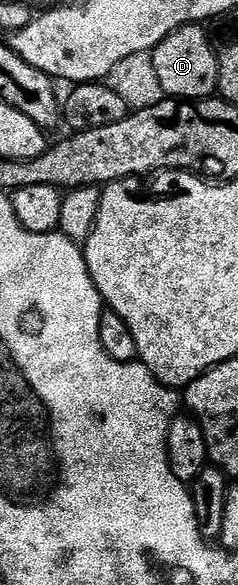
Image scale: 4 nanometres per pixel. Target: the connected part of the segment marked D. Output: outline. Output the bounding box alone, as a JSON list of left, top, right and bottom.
[153,24,219,101]

